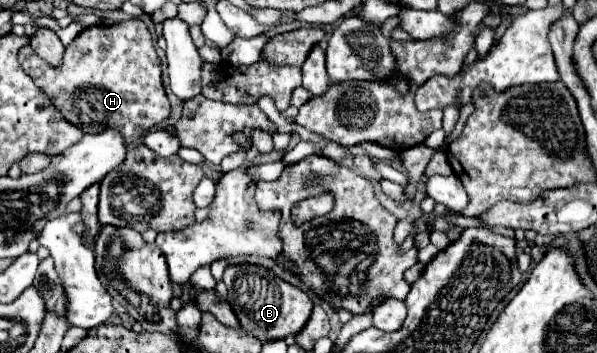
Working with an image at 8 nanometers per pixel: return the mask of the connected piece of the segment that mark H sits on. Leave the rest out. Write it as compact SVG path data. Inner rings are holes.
M130 18L114 26L96 24L86 30L82 30L64 52L64 62L60 66L48 66L44 58L40 58L30 44L22 46L18 52L18 60L26 74L34 80L34 84L44 90L52 104L64 114L64 118L88 134L100 134L100 130L108 130L112 126L114 130L120 130L126 146L138 144L150 128L164 122L170 116L170 102L162 86L162 68L160 58L156 54L152 34L148 32L146 24L140 18Z

